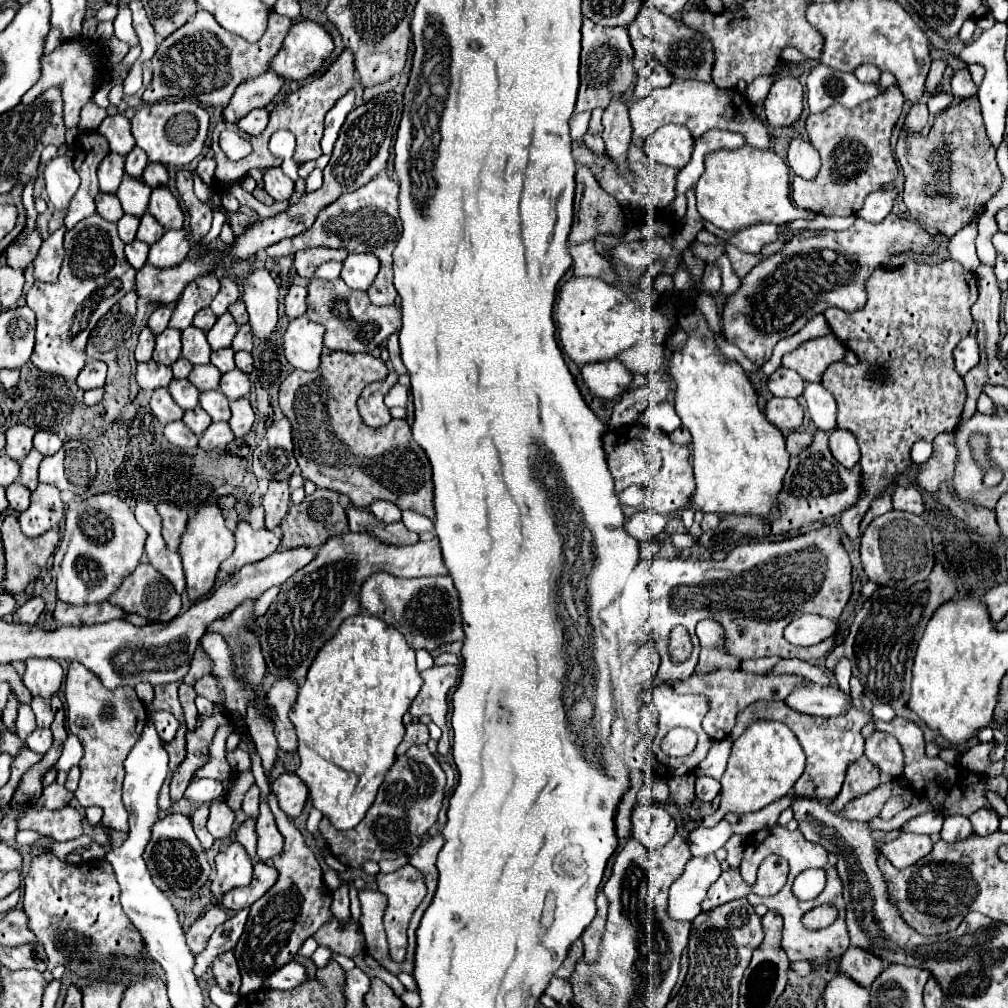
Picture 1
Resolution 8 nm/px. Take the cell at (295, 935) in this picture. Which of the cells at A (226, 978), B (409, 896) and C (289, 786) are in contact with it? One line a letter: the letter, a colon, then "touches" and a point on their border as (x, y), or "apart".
A: touches (239, 971)
B: apart
C: touches (279, 805)

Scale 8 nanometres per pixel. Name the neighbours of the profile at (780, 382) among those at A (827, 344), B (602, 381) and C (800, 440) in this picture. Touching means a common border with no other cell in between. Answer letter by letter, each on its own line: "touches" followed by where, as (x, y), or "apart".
A: touches (794, 371)
B: apart
C: apart

